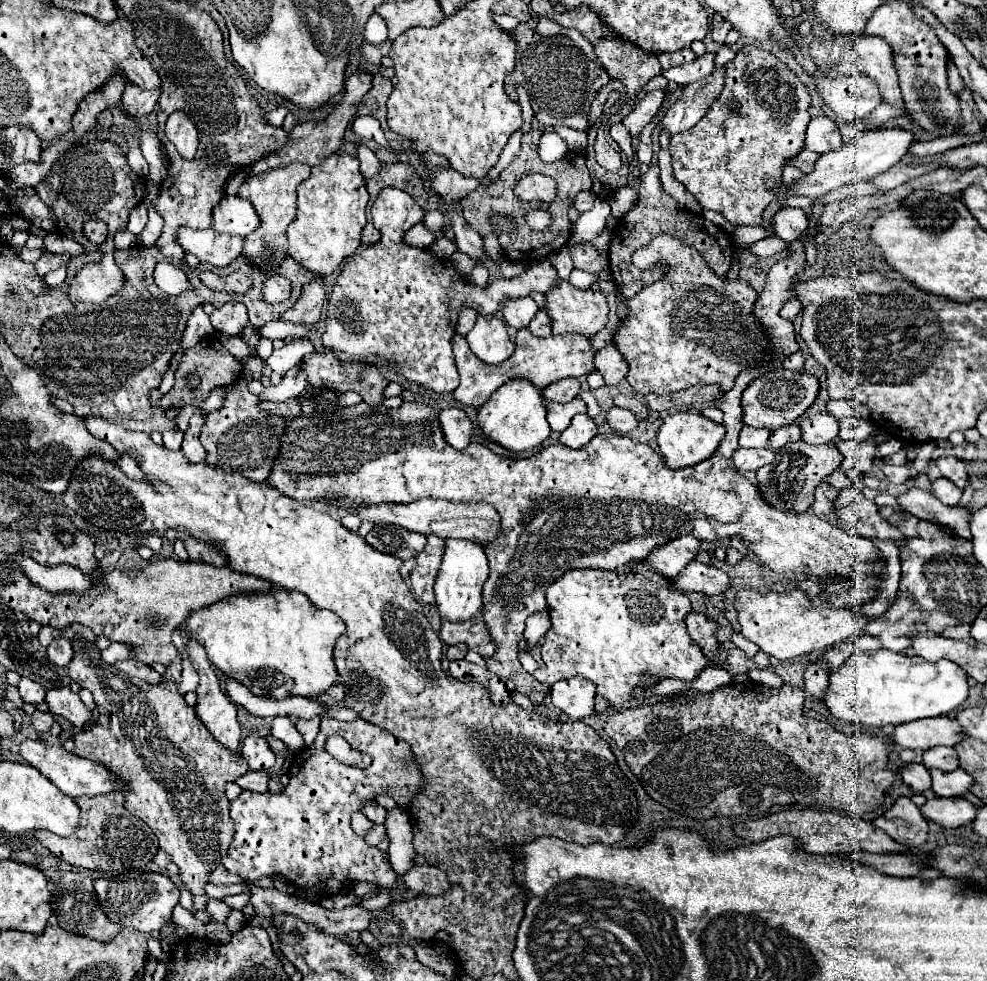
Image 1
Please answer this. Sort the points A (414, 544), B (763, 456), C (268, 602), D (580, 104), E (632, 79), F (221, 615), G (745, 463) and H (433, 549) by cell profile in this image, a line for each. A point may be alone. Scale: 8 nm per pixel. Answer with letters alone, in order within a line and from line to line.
A
B G
C F
D
E
H

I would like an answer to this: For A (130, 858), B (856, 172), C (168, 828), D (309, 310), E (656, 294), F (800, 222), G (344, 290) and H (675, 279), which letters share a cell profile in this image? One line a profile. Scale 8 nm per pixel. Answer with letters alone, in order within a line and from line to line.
A
B
C
D
E H
F
G

